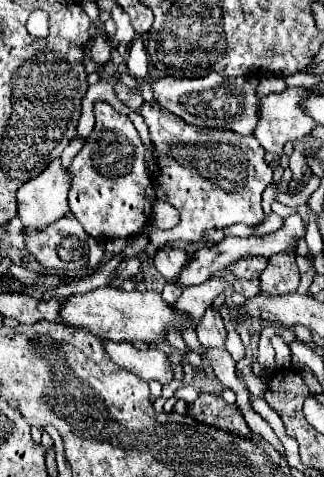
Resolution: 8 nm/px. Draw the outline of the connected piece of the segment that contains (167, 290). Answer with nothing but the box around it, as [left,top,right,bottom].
[162,283,182,305]

